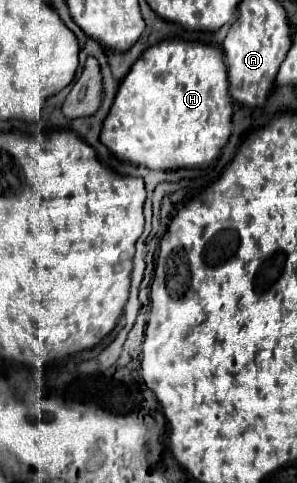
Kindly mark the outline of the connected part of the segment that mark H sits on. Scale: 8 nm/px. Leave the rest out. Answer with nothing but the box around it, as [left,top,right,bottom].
[101,38,232,170]

